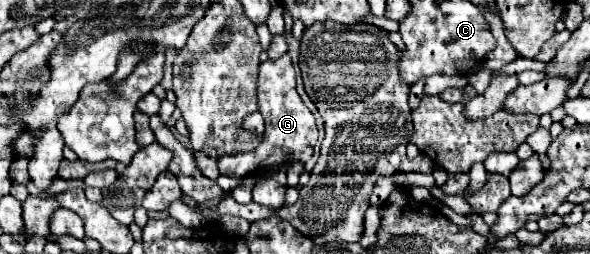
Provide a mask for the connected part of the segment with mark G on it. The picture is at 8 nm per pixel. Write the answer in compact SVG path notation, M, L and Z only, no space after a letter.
M284 54L278 60L266 60L260 64L258 72L258 112L264 116L264 140L254 152L246 154L232 154L218 158L218 170L230 178L246 178L254 174L258 168L264 166L278 166L288 162L306 162L312 156L318 128L314 122L312 112L302 102L300 94L296 92L296 74L290 62L290 54Z

